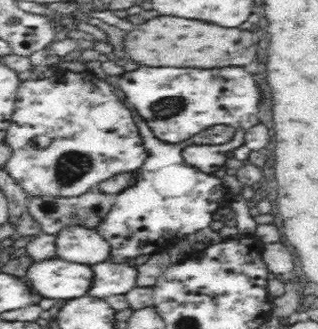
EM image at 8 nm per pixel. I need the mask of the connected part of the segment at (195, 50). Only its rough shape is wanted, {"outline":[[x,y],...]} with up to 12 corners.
{"outline":[[160,16],[127,32],[144,66],[254,62],[252,32]]}

